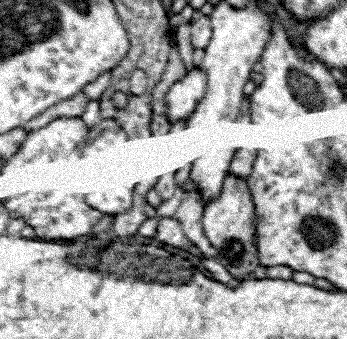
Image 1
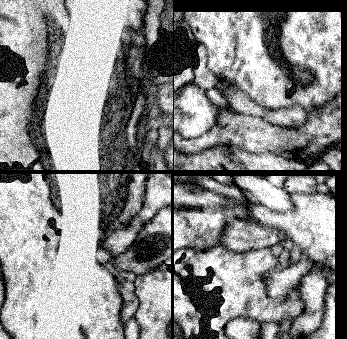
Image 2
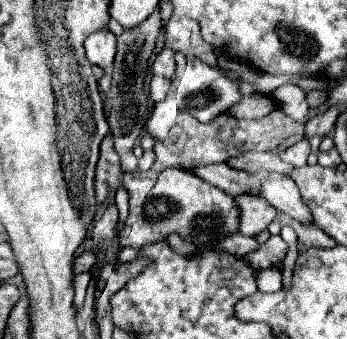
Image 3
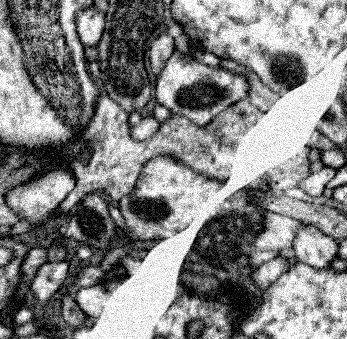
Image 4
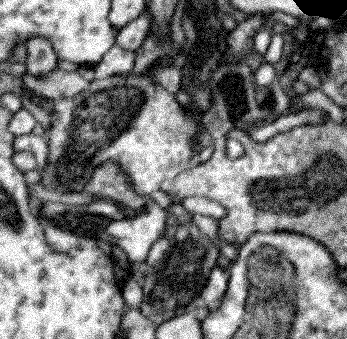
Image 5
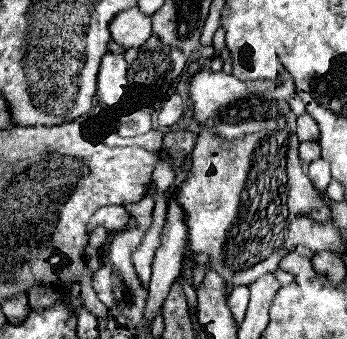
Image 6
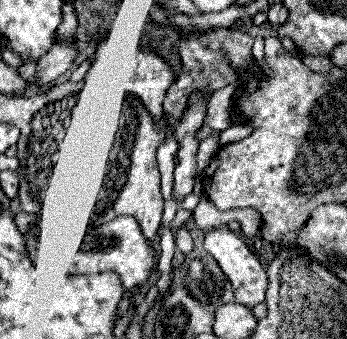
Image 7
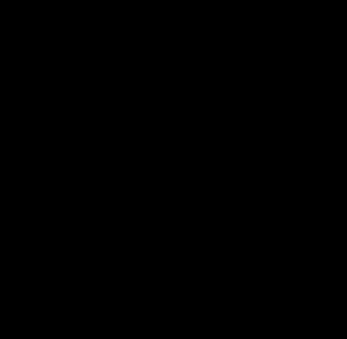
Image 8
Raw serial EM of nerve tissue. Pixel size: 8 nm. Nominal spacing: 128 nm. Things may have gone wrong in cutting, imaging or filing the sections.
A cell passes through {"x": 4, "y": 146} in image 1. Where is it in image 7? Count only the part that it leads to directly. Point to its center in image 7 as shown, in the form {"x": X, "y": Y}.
{"x": 184, "y": 240}

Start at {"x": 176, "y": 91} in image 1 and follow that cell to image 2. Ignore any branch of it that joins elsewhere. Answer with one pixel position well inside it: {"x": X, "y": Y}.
{"x": 258, "y": 189}

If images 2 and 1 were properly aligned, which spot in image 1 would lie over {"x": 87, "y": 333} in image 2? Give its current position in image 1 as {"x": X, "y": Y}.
{"x": 308, "y": 321}

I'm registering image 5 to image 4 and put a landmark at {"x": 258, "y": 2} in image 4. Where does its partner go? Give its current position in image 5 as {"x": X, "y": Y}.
{"x": 56, "y": 292}

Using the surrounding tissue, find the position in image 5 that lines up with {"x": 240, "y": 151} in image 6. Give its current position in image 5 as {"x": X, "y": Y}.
{"x": 90, "y": 192}

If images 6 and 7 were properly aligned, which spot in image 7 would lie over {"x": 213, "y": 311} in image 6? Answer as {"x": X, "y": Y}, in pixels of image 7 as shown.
{"x": 148, "y": 45}

